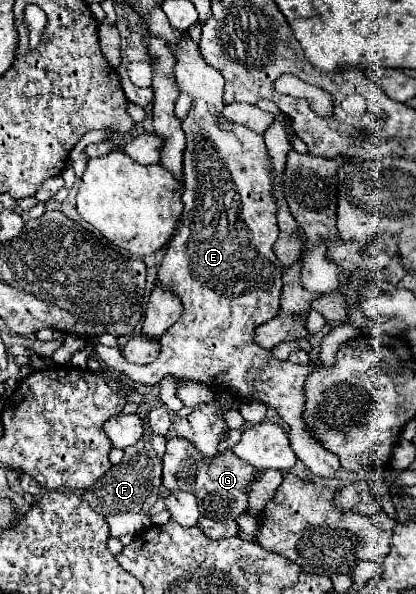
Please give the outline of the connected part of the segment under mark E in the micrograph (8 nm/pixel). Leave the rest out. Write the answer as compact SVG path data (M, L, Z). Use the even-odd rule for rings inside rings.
M185 35L177 45L171 45L177 55L175 79L183 93L193 97L191 117L185 117L181 123L185 131L185 151L183 151L183 203L185 211L181 217L181 227L169 241L165 259L157 271L157 279L161 279L163 287L169 287L175 295L179 295L183 303L181 317L169 327L169 331L161 337L161 355L149 365L135 365L125 361L121 373L141 385L155 385L165 377L181 377L187 381L203 383L211 387L215 393L219 389L239 395L241 399L255 399L265 405L271 405L279 417L291 427L289 439L291 449L297 459L305 463L305 467L317 477L333 477L339 469L339 457L327 451L319 439L309 431L303 421L305 395L303 383L305 377L317 369L315 365L295 365L291 361L279 361L271 355L269 349L259 347L253 341L253 333L259 325L267 323L279 313L279 297L283 289L283 265L273 253L273 243L277 241L277 199L273 195L273 165L263 143L263 135L231 123L223 117L223 79L213 69L207 67L205 59L201 59L199 45Z

